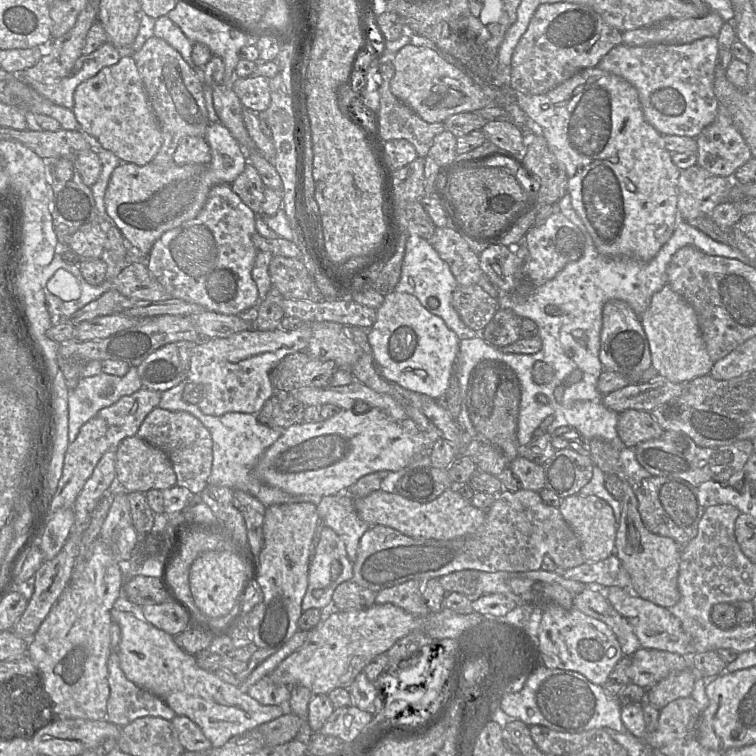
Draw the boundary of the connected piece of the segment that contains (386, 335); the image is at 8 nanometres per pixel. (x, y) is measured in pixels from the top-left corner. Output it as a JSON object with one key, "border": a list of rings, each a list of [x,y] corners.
{"border":[[[392,291],[384,296],[382,305],[377,309],[377,318],[368,329],[368,342],[375,364],[381,374],[399,386],[438,400],[450,385],[454,365],[459,352],[460,340],[450,330],[443,319],[430,313],[412,294]]]}

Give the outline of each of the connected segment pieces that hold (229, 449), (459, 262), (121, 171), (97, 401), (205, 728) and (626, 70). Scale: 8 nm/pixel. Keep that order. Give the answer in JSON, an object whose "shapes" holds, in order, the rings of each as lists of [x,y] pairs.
{"shapes":[[[[188,380],[161,393],[159,407],[171,412],[185,411],[196,417],[209,431],[212,439],[212,468],[207,484],[223,486],[233,490],[243,490],[257,498],[267,508],[271,505],[281,505],[293,502],[295,499],[285,491],[270,486],[259,480],[254,474],[254,468],[263,455],[282,435],[284,430],[272,429],[261,424],[256,415],[230,412],[222,416],[203,414],[197,405],[186,403],[182,393]]],[[[452,227],[436,228],[428,240],[439,257],[445,261],[458,285],[477,284],[482,275],[479,255],[471,250],[460,232]]],[[[219,121],[210,123],[205,140],[210,146],[211,161],[207,164],[173,165],[169,168],[153,163],[137,165],[121,163],[110,175],[104,195],[105,210],[112,223],[120,230],[123,237],[142,254],[148,256],[154,243],[167,231],[194,219],[202,210],[209,191],[218,184],[230,185],[245,169],[246,152],[240,147],[229,130]]],[[[130,366],[126,375],[119,377],[101,373],[82,377],[68,394],[68,441],[75,441],[80,428],[101,409],[115,404],[121,397],[142,389],[136,367]]],[[[114,608],[111,618],[120,627],[121,638],[116,652],[126,678],[162,699],[176,715],[188,717],[201,729],[213,748],[219,748],[234,737],[291,713],[290,702],[287,709],[277,705],[262,705],[248,693],[222,681],[215,673],[199,668],[195,656],[179,648],[173,636],[143,618]]],[[[705,37],[688,44],[653,44],[628,46],[623,43],[612,48],[597,67],[622,77],[637,90],[645,120],[661,135],[697,138],[718,113],[719,101],[714,93],[714,79],[719,52],[717,37]]]]}

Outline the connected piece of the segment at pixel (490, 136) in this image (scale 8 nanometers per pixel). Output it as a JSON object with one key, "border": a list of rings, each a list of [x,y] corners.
{"border":[[[509,120],[489,121],[481,130],[486,139],[497,146],[497,150],[524,157],[526,136]]]}

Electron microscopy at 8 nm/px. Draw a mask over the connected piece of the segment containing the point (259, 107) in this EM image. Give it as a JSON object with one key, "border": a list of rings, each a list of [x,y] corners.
{"border":[[[235,76],[232,89],[244,108],[253,112],[266,111],[271,103],[270,79],[265,76],[239,78]]]}

